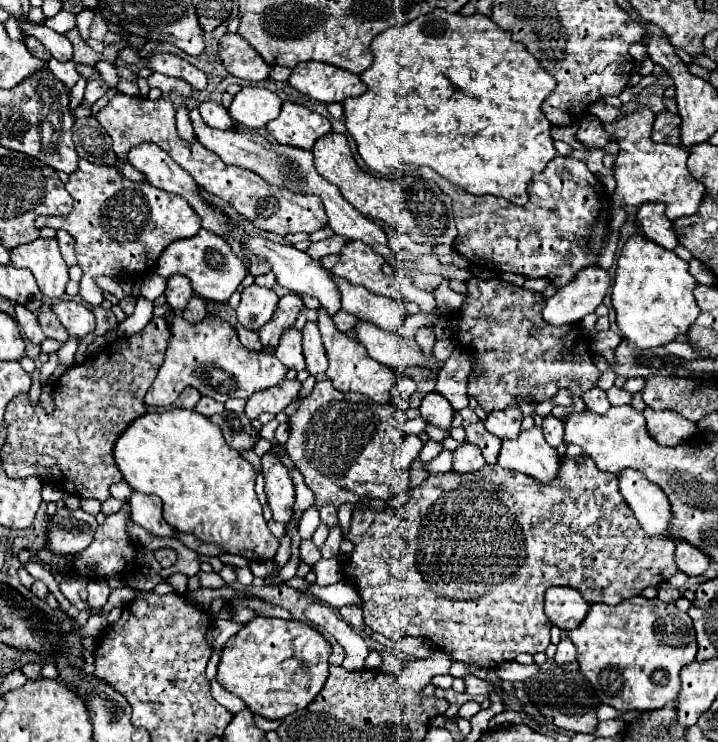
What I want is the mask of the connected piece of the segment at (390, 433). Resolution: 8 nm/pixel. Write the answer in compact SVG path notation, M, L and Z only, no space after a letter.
M330 380L316 382L314 390L298 404L298 410L290 418L290 438L284 444L290 454L294 466L304 474L306 486L314 492L314 508L320 510L326 504L332 504L336 510L342 504L356 504L362 498L378 498L388 502L392 498L390 486L396 474L400 472L396 466L398 444L402 442L402 422L404 414L390 406L380 406L368 400L362 394L344 394L332 386Z

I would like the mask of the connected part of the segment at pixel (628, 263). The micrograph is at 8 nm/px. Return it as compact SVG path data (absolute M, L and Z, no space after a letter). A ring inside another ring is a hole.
M636 232L622 248L612 288L612 304L620 334L632 348L640 350L672 342L678 334L688 332L698 316L698 304L692 294L694 288L696 280L688 272L688 262L678 258L672 250L652 244L642 232Z

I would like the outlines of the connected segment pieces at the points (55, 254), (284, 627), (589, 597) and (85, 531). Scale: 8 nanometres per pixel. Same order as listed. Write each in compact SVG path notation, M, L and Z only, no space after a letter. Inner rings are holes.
M36 238L34 242L10 250L10 264L28 268L44 296L60 298L68 282L68 266L60 256L56 238Z
M254 618L232 636L222 652L216 680L244 700L254 712L270 720L284 720L292 712L306 708L322 690L328 678L328 658L332 644L314 628L298 620Z
M582 454L574 458L562 458L560 472L558 476L542 484L526 474L504 470L498 464L486 466L478 472L470 474L458 474L458 472L446 472L446 474L432 474L428 476L418 488L412 490L412 496L408 504L400 510L384 508L382 512L372 512L372 510L354 510L352 514L352 526L346 536L352 544L354 550L348 556L344 564L344 574L346 580L350 580L354 586L358 586L358 592L362 596L362 610L364 610L364 622L374 630L384 634L390 640L402 640L406 636L420 636L436 644L436 648L450 652L454 660L466 662L466 664L476 664L482 668L496 668L502 662L514 660L516 654L526 652L526 654L538 654L544 652L550 646L550 630L552 624L544 614L544 592L552 586L570 586L576 588L582 598L588 604L604 602L604 604L620 604L626 598L642 594L642 590L650 584L660 584L666 582L676 574L676 562L674 562L674 540L660 540L660 536L644 536L644 530L640 528L638 520L632 516L632 510L628 504L624 504L624 498L620 496L618 490L618 480L614 474L604 474L596 468L596 462Z
M58 508L56 516L50 518L48 542L56 554L78 554L92 542L92 536L98 528L94 516L86 514L82 508L76 512L68 512L66 508Z

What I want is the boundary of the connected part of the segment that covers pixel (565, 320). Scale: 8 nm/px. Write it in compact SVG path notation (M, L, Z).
M600 266L584 268L574 282L560 288L552 298L548 298L542 318L546 324L564 326L576 324L586 314L592 314L604 300L610 286L610 276Z

